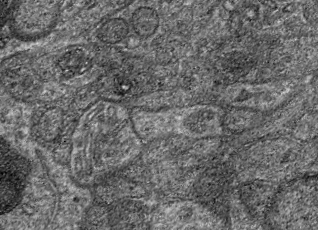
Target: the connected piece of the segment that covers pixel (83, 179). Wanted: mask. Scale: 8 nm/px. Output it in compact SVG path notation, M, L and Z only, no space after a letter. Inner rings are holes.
M99 98L84 111L70 138L69 168L74 181L93 188L105 177L115 174L138 161L144 142L133 129L130 109L121 101Z

